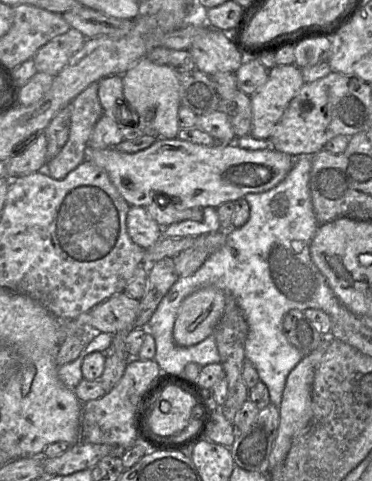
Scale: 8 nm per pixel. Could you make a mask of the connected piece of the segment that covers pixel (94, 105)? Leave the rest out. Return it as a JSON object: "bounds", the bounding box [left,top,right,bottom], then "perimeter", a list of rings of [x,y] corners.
{"bounds":[45,82,103,179],"perimeter":[[[94,82],[69,104],[71,116],[69,137],[60,152],[47,161],[45,171],[56,179],[64,179],[85,160],[85,149],[98,120],[103,115],[100,104],[99,82]]]}

